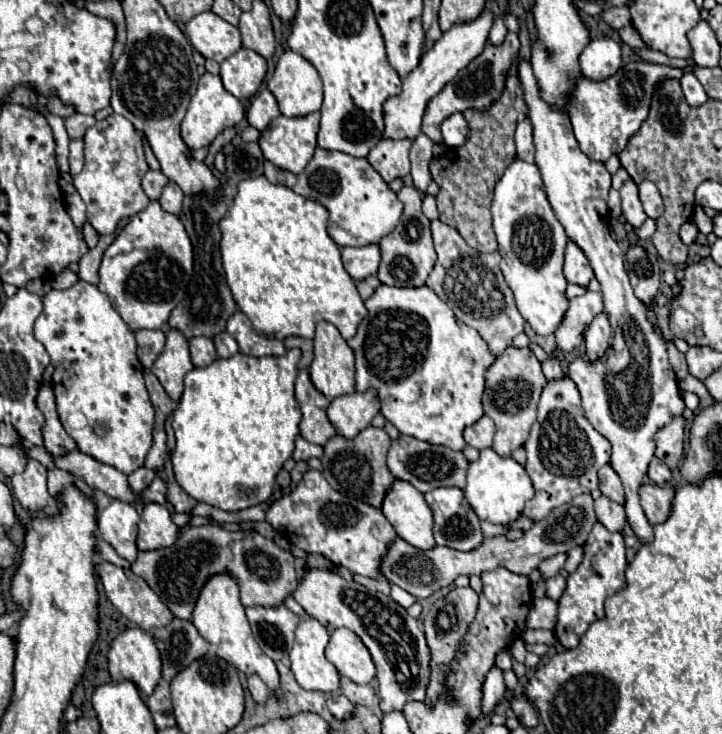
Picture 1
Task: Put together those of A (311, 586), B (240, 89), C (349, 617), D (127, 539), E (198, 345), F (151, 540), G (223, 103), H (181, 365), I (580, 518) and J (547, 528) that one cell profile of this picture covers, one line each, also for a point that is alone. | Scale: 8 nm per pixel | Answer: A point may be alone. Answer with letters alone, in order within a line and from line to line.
A C
B
D
E
F
G
H
I J

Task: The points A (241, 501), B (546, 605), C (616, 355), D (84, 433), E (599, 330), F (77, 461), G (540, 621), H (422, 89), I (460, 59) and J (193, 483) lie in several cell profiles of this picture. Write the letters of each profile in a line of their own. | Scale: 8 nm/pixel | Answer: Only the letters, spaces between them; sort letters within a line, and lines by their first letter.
A J
B G
C
D
E
F
H I

